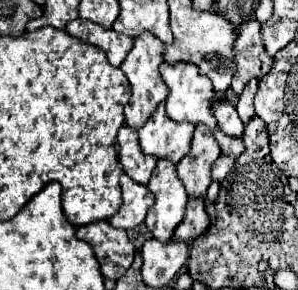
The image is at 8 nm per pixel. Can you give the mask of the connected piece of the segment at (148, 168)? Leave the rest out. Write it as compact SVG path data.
M123 126L119 130L117 144L119 144L119 162L123 166L123 172L127 172L127 176L133 178L135 182L147 186L151 172L157 164L157 158L151 158L141 152L137 132L129 126Z

